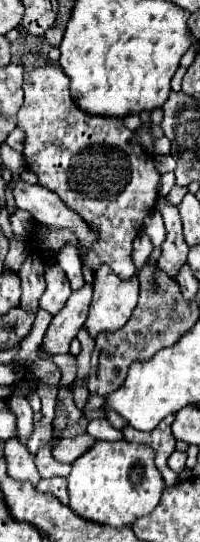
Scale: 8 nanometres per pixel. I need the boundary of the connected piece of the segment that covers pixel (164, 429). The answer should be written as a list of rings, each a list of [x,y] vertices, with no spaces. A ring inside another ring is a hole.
[[[167,417],[153,431],[137,431],[133,427],[125,427],[125,431],[123,431],[123,437],[127,441],[145,443],[145,445],[149,445],[149,447],[155,449],[155,453],[157,453],[155,465],[161,471],[161,475],[163,475],[163,479],[165,479],[167,485],[171,485],[171,483],[177,481],[177,475],[167,467],[167,459],[175,451],[175,437],[171,433],[171,423],[173,423],[173,417]]]

